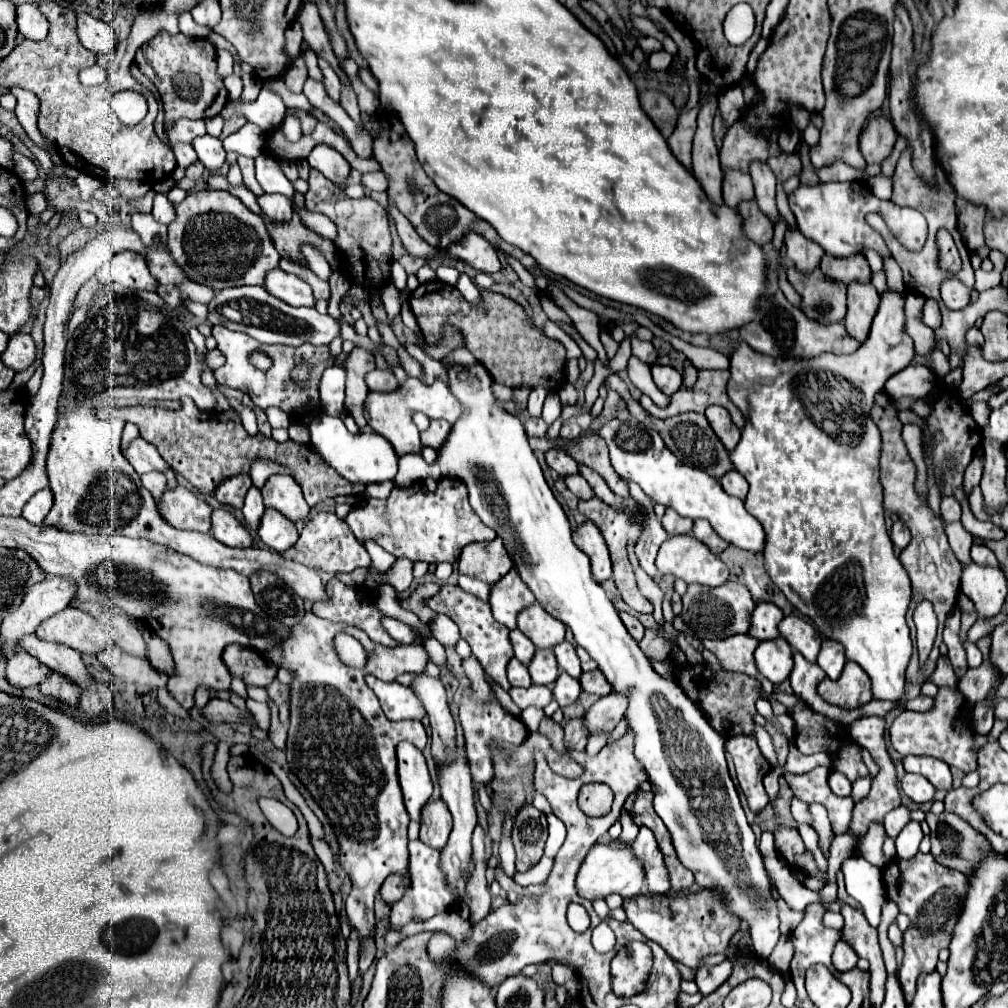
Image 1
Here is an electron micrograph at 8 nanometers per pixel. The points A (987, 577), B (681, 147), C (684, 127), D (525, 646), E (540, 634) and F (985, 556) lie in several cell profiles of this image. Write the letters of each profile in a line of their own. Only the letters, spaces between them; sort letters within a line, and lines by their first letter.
A
B C
D
E
F

